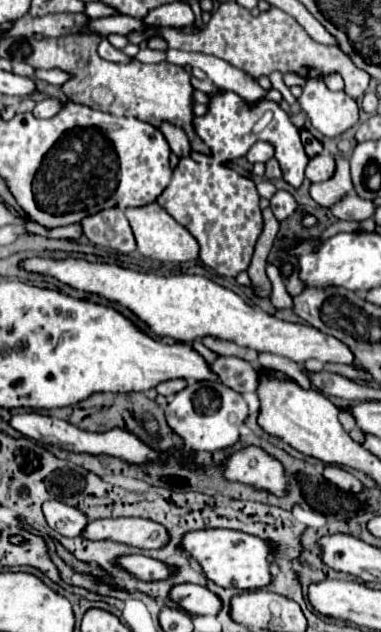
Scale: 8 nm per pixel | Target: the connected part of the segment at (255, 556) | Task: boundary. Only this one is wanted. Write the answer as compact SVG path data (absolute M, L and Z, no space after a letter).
M192 530L182 536L180 546L202 566L206 578L222 588L234 586L240 590L258 590L270 584L268 554L272 552L272 546L258 536L238 530Z

